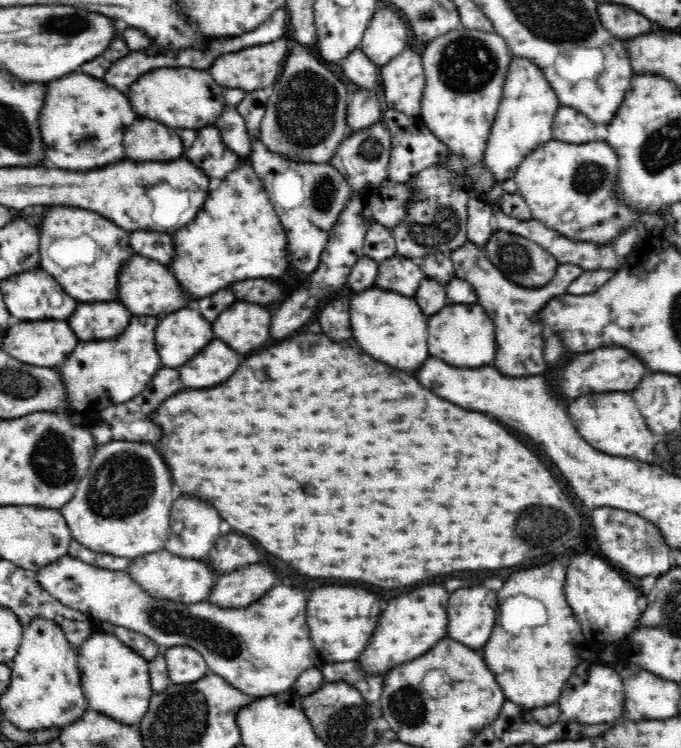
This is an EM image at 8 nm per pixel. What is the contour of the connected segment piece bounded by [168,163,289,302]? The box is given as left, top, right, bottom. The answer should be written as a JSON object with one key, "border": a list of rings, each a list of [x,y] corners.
{"border":[[[250,163],[214,182],[202,211],[172,237],[175,251],[168,268],[182,284],[183,292],[196,302],[238,280],[266,278],[266,272],[270,276],[272,272],[274,276],[282,274],[278,270],[289,260],[286,232]]]}

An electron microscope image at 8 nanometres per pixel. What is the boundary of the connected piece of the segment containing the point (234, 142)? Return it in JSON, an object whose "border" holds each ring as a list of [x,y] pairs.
{"border":[[[227,105],[214,126],[220,129],[222,141],[228,149],[241,157],[248,157],[253,139],[248,133],[248,129],[246,129],[244,117],[234,107]]]}

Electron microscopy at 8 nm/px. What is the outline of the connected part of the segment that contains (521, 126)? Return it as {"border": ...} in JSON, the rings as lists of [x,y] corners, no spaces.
{"border":[[[513,55],[505,82],[504,96],[497,108],[483,154],[483,165],[494,175],[496,184],[513,179],[522,158],[542,142],[552,140],[552,118],[560,108],[554,90],[548,86],[541,68],[532,60]]]}

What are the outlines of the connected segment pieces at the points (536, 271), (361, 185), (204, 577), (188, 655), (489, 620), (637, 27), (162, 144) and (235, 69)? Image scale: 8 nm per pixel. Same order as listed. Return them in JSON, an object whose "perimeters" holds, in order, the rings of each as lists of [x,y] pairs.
{"perimeters":[[[[496,230],[490,241],[486,242],[484,251],[491,260],[491,264],[498,268],[514,284],[524,288],[542,288],[556,275],[560,264],[545,248],[542,248],[528,238]]],[[[381,119],[364,130],[350,132],[338,146],[330,163],[342,173],[342,176],[345,176],[346,182],[355,192],[368,193],[387,181],[390,149],[390,133]]],[[[165,548],[131,559],[127,571],[150,596],[184,604],[196,604],[206,601],[210,591],[213,590],[214,578],[212,578],[212,568],[208,562],[200,560],[186,560],[181,556],[176,556],[168,552]]],[[[173,646],[163,649],[162,653],[172,684],[191,684],[201,680],[208,672],[203,654],[192,647]]],[[[484,586],[460,588],[450,594],[448,636],[468,648],[482,648],[497,622],[496,594]]],[[[598,4],[598,14],[603,27],[620,39],[652,33],[657,28],[650,19],[646,20],[646,16],[630,12],[630,8],[626,10],[620,4]]],[[[138,118],[126,130],[124,148],[126,156],[138,162],[180,159],[185,154],[182,137],[175,127]]],[[[282,38],[266,44],[254,45],[254,48],[246,47],[240,52],[232,52],[226,56],[217,56],[208,71],[221,87],[238,88],[246,93],[260,89],[269,90],[279,79],[278,74],[283,69],[288,53],[288,44]]]]}

